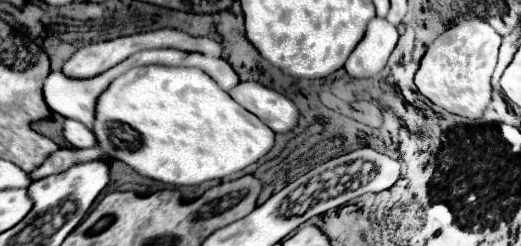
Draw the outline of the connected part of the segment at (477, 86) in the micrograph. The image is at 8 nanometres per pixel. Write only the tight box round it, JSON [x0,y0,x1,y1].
[414,19,502,117]

